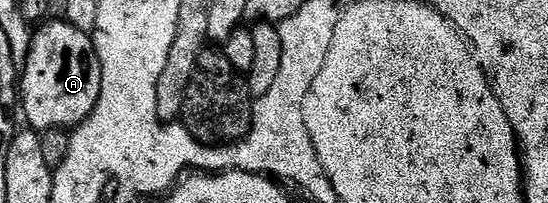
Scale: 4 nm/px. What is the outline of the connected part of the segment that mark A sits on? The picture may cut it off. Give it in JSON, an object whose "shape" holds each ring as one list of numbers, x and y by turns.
{"shape":[[65,19,52,20,47,20,31,39,26,68,20,73,20,109,26,112,25,124,35,131,70,131,87,121,96,107,102,68,91,34,77,30]]}

